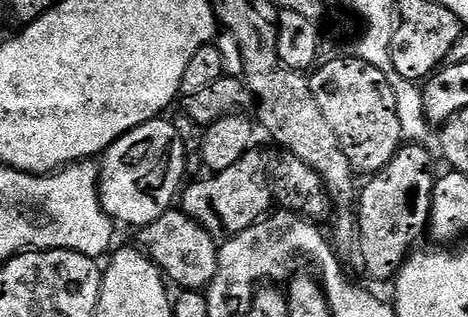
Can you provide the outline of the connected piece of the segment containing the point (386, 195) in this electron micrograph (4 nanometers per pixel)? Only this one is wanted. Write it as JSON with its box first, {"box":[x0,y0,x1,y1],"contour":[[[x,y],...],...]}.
{"box":[358,145,438,281],"contour":[[[404,145],[401,146],[400,150],[397,151],[395,157],[390,161],[390,165],[386,165],[379,171],[379,173],[371,176],[367,180],[368,184],[363,184],[362,190],[358,195],[358,239],[362,244],[364,243],[364,263],[368,266],[368,275],[372,279],[388,279],[388,281],[395,280],[396,276],[400,274],[401,267],[404,266],[404,262],[408,260],[408,256],[413,251],[417,250],[420,238],[425,237],[426,232],[429,230],[429,219],[431,217],[431,205],[432,205],[432,194],[435,191],[435,185],[438,178],[437,172],[432,172],[432,155],[431,150],[427,146],[417,145]]]}

